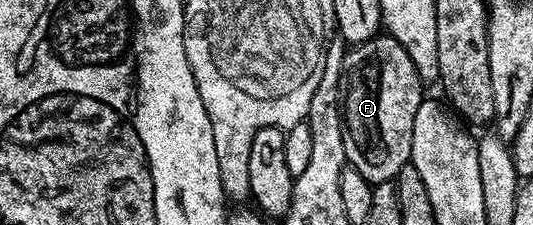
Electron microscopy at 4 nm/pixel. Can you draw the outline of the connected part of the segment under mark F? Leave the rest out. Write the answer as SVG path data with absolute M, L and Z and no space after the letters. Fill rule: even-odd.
M389 34L373 36L368 42L347 47L342 58L342 82L340 107L342 109L342 137L346 151L346 163L355 168L372 185L394 180L404 165L411 163L412 130L416 122L416 110L421 106L424 81L419 76L408 50Z

